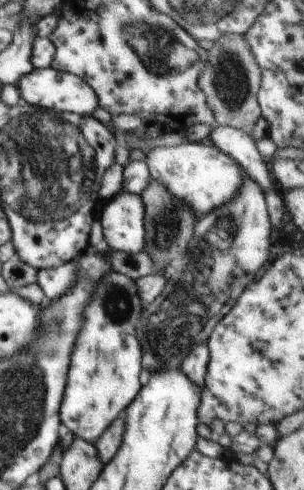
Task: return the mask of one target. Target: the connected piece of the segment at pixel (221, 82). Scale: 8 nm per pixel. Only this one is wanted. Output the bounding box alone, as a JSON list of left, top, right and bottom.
[198,35,262,135]

